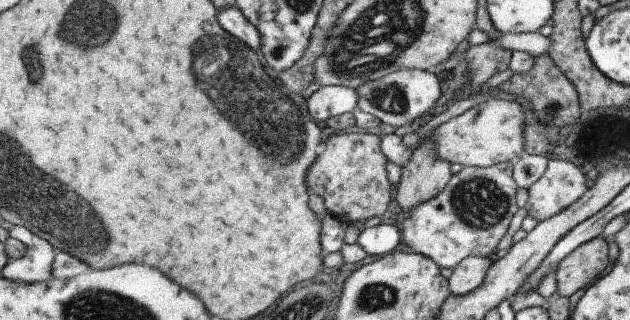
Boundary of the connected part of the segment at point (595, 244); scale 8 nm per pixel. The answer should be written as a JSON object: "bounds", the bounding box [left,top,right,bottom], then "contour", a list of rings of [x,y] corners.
{"bounds":[556,236,611,300],"contour":[[[602,236],[577,246],[557,265],[556,281],[559,283],[559,293],[574,300],[585,287],[603,275],[611,259],[610,247]]]}

